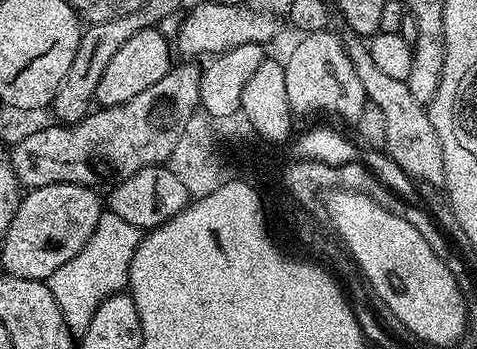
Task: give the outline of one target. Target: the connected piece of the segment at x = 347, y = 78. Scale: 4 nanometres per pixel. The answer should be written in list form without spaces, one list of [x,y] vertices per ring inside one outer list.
[[[332,32],[305,33],[299,38],[301,41],[293,47],[288,61],[283,62],[286,99],[290,99],[293,114],[325,113],[328,117],[355,123],[366,104],[362,79],[358,79],[358,71],[354,71],[341,34]]]

